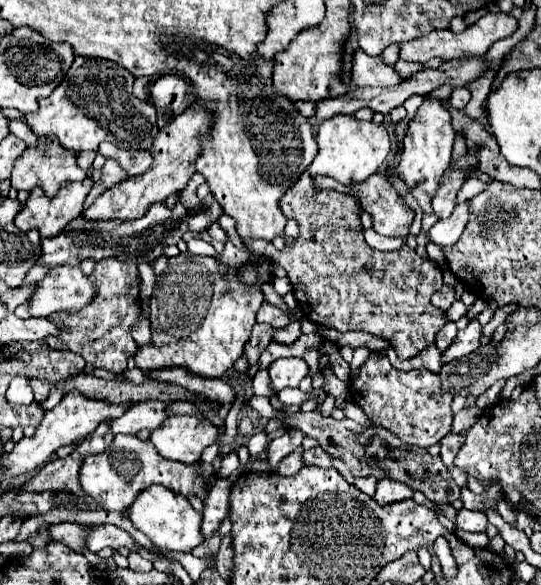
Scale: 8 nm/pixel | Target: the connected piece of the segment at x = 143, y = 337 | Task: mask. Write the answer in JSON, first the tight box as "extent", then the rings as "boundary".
{"extent":[133,315,151,347],"boundary":[[[141,315],[141,319],[139,319],[139,323],[137,323],[137,327],[133,329],[133,339],[137,341],[137,345],[139,345],[139,347],[143,347],[143,345],[147,345],[147,343],[151,341],[151,333],[149,333],[149,319],[145,319],[143,315]]]}

